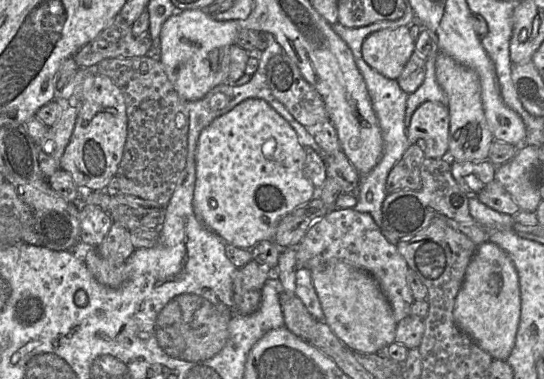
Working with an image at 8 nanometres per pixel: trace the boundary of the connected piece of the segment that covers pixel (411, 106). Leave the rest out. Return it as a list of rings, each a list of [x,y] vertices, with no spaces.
[[[434,47],[426,58],[425,78],[421,86],[408,95],[405,111],[405,127],[408,128],[414,111],[425,101],[434,101],[448,107],[448,98],[437,82],[435,63],[438,54]]]

